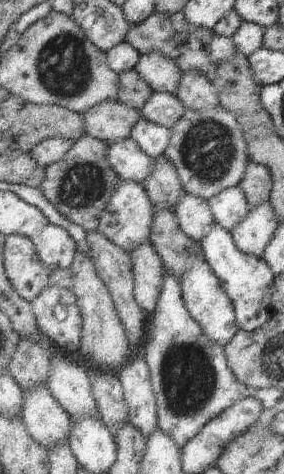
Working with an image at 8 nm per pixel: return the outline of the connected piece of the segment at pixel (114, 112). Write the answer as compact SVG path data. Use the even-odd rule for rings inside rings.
M117 100L103 101L85 111L82 116L85 135L113 145L119 139L131 138L133 125L139 121L142 114L140 110L123 105Z

